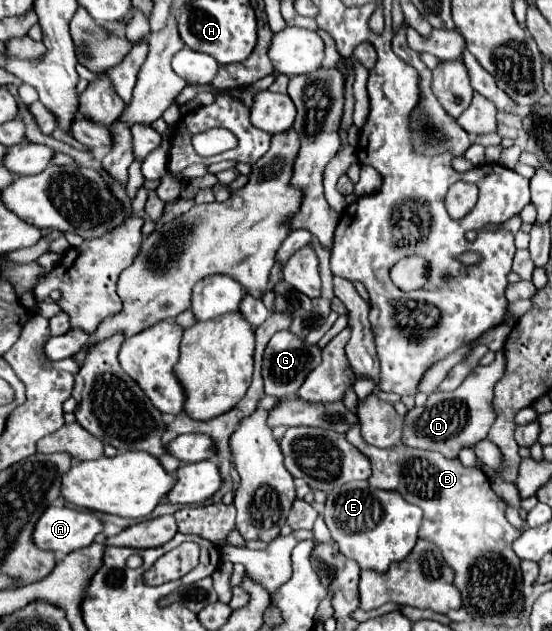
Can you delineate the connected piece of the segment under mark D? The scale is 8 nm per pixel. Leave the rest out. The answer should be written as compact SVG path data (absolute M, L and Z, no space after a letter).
M499 351L491 365L475 367L475 371L471 371L455 391L431 393L423 407L411 409L403 419L403 443L425 451L439 451L447 459L453 459L463 447L473 447L477 441L485 439L495 421L493 387L503 377L503 371L505 355Z

